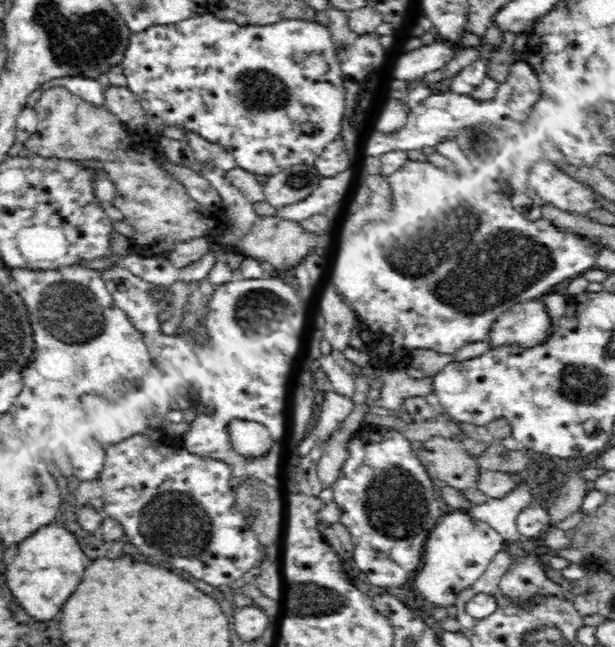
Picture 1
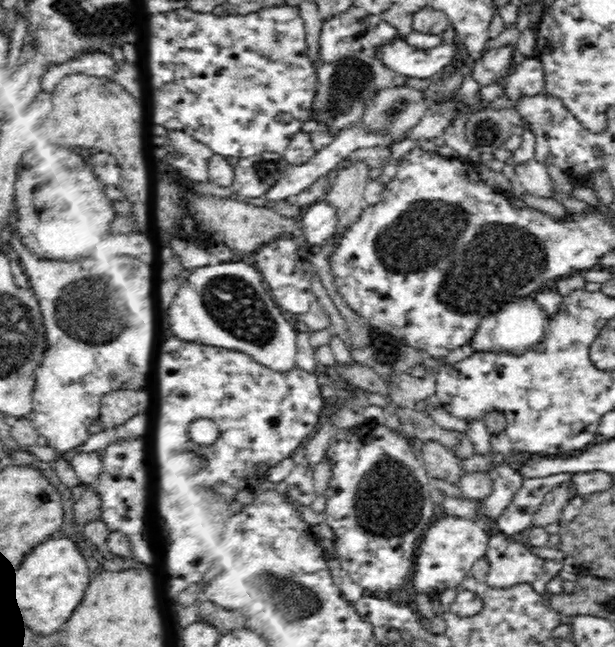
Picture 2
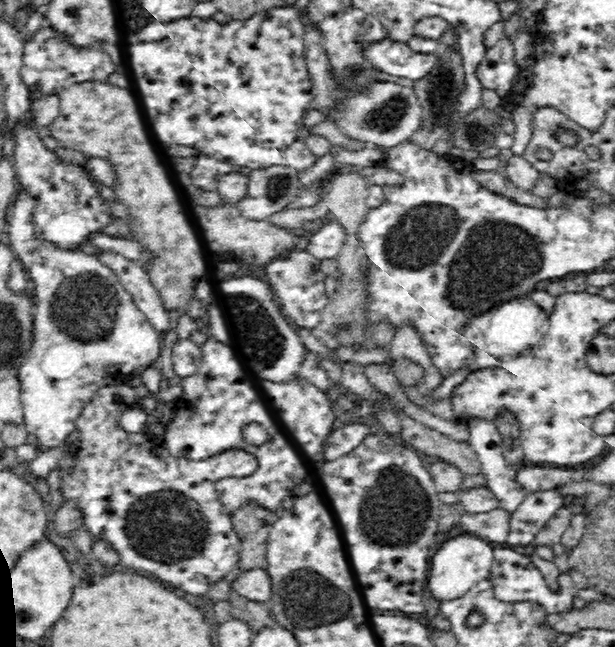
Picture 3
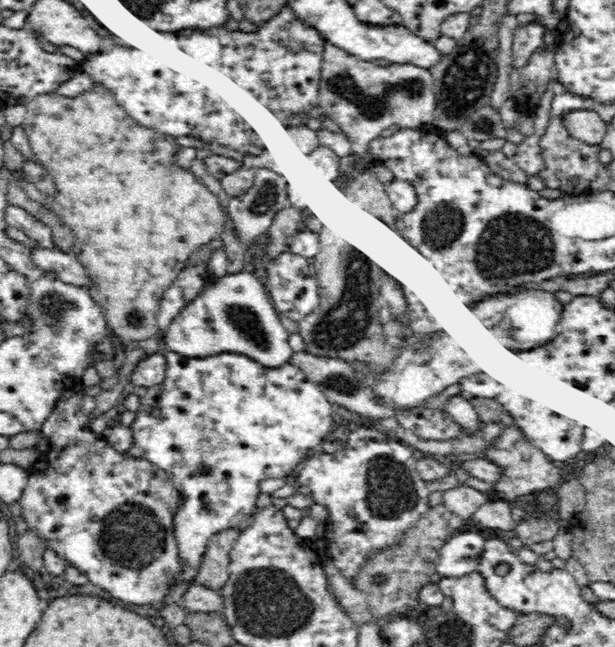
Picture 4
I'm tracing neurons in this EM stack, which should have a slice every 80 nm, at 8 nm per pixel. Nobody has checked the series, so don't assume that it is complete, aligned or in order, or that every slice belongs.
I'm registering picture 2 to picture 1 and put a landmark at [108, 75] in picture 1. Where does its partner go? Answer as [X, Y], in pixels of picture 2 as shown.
[128, 60]

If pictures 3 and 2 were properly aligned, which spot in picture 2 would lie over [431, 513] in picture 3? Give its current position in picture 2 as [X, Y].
[422, 497]

